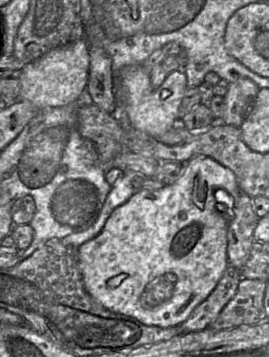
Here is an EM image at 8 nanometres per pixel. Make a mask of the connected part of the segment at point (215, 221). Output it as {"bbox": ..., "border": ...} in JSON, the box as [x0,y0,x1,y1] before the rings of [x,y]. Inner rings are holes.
{"bbox":[78,155,241,328],"border":[[[203,155],[195,156],[186,162],[184,164],[183,174],[176,182],[154,191],[145,189],[135,191],[125,203],[112,211],[101,232],[96,237],[84,242],[78,247],[79,266],[86,291],[95,301],[111,312],[135,318],[144,325],[167,328],[182,324],[189,318],[196,306],[203,302],[214,290],[229,265],[227,256],[227,232],[229,222],[233,217],[234,201],[240,192],[241,190],[237,184],[234,173],[213,158]],[[123,273],[126,274],[126,277],[118,286],[108,286],[109,279]]]}

